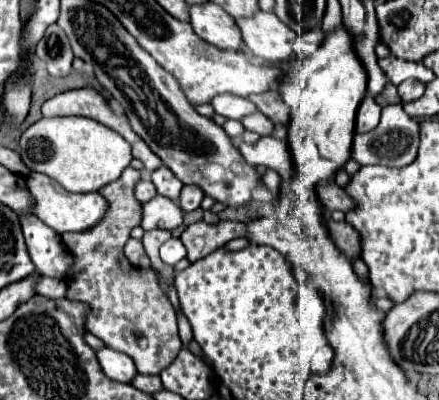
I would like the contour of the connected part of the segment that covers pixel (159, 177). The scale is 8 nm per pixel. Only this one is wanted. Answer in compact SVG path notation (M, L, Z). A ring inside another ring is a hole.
M160 166L160 168L156 168L154 172L152 172L152 182L154 182L154 186L156 186L156 192L160 194L160 196L166 196L166 198L170 198L170 200L178 200L178 196L180 196L180 190L182 190L182 182L172 174L172 170L170 168L166 168L166 166Z

